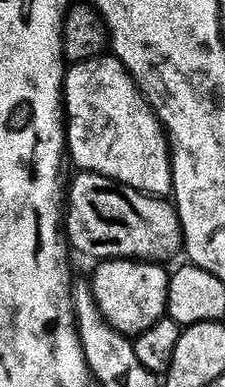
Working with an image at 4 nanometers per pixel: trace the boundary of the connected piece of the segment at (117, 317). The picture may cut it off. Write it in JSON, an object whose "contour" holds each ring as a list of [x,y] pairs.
{"contour":[[[102,259],[96,264],[93,271],[91,290],[93,299],[97,302],[99,313],[105,322],[126,337],[136,337],[142,331],[151,329],[153,325],[166,314],[167,289],[169,288],[168,270],[164,271],[162,264],[157,261],[142,261],[139,259]]]}

